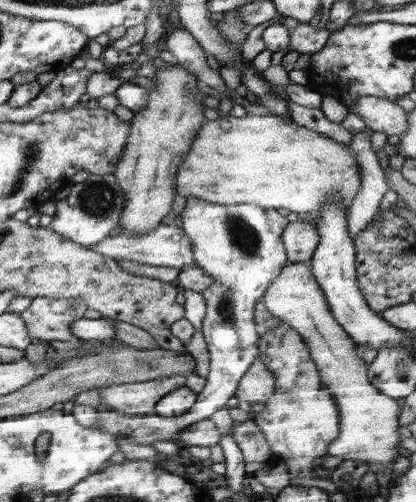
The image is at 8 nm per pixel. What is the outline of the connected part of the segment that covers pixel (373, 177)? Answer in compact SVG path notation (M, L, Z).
M365 127L365 131L355 134L353 142L348 144L355 151L361 170L361 189L348 212L348 227L353 239L357 238L363 232L363 229L367 228L373 222L373 218L379 212L379 206L382 206L386 192L390 190L387 174L383 166L381 166L372 145L372 132L371 128Z

